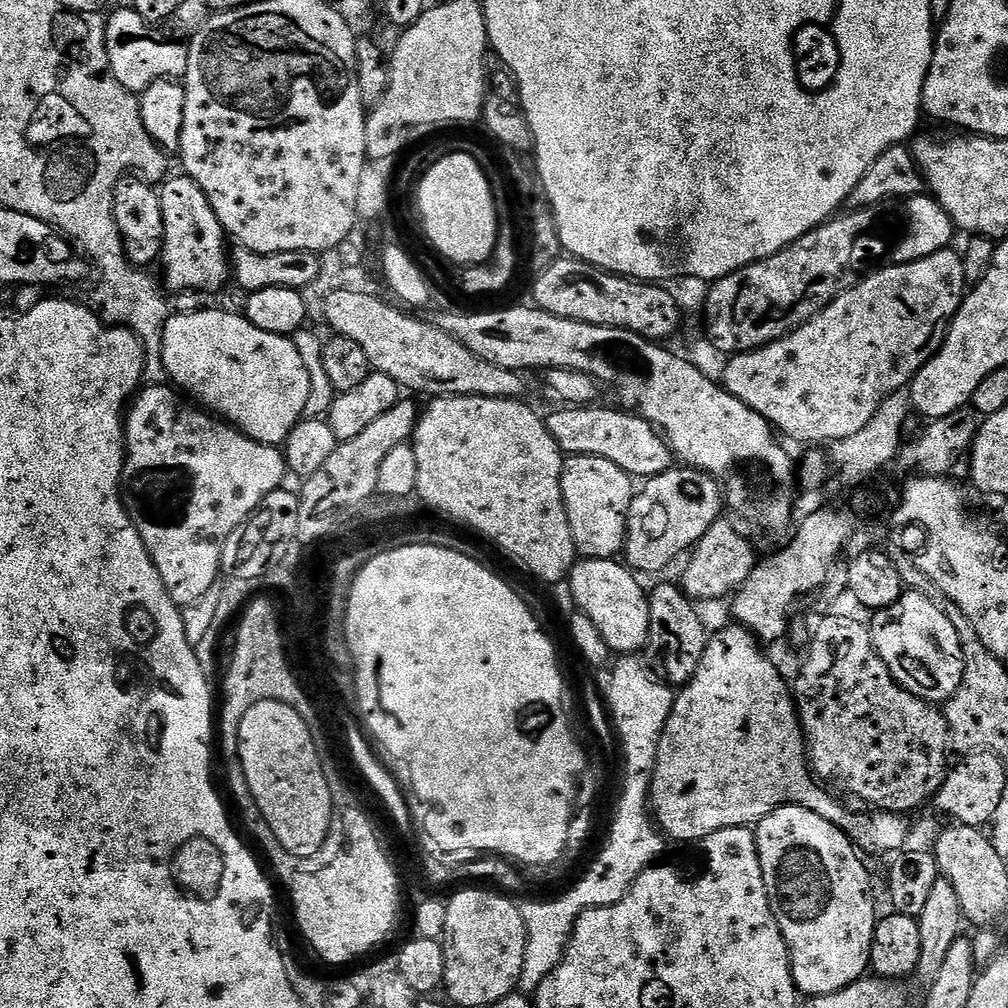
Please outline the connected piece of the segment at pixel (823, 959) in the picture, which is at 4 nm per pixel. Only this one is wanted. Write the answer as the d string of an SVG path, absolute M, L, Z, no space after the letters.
M784 804L774 809L755 825L754 831L762 878L770 898L770 910L788 947L797 993L808 998L825 996L861 979L872 963L878 911L876 900L872 897L872 880L868 877L868 868L860 861L861 853L852 839L838 826L826 822L826 818L814 814L814 810L806 810L797 804Z

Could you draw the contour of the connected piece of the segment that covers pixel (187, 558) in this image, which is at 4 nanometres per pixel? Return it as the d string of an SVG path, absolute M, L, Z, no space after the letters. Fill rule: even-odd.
M164 384L141 387L127 409L124 506L166 586L168 597L181 609L198 603L215 586L216 579L221 579L222 550L230 534L244 527L260 503L285 483L284 476L286 465L279 447L251 440L239 428L189 402L175 387Z

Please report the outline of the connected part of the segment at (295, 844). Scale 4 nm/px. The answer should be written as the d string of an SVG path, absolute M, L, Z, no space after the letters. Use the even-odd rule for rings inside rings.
M273 700L258 702L242 714L234 742L235 755L246 772L258 810L283 851L303 860L318 854L332 825L334 803L323 773L322 752L316 748L310 727L298 710Z

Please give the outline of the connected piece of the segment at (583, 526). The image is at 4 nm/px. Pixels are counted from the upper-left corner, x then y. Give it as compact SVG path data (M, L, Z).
M568 456L565 459L560 485L574 546L581 557L589 560L611 560L623 553L634 495L632 484L633 477L614 466L614 462L606 462L606 458Z

